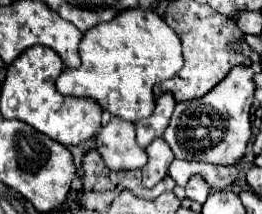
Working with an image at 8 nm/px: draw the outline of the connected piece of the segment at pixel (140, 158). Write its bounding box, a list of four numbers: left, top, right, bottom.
[96,119,148,171]

